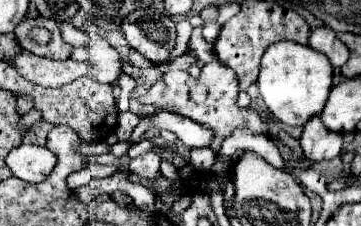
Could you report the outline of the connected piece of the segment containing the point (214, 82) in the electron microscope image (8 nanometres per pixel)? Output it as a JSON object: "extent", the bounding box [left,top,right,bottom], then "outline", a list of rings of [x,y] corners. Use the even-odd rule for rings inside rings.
{"extent":[149,59,267,153],"outline":[[[213,59],[211,63],[203,65],[201,77],[193,79],[187,71],[167,71],[149,91],[149,101],[165,111],[185,115],[189,119],[195,119],[199,123],[209,125],[215,131],[215,143],[211,143],[211,149],[219,153],[221,141],[235,129],[235,127],[249,127],[253,131],[265,133],[267,125],[259,119],[259,115],[251,109],[239,109],[237,107],[237,95],[239,95],[239,83],[235,77],[235,71],[231,71],[227,65]]]}

